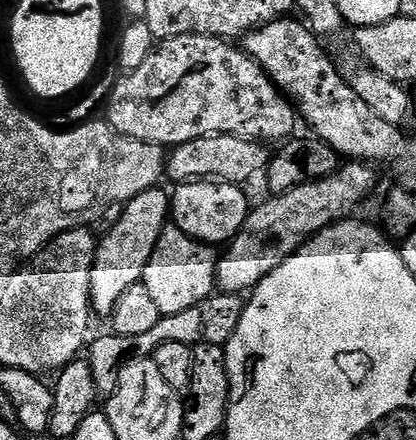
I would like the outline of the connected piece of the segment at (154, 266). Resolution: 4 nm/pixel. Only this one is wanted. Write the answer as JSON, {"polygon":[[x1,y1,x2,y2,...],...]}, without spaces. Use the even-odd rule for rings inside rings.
{"polygon":[[168,225,163,228,141,280,145,289,149,289,160,316,185,313,185,309,193,309,193,305,216,294,220,256,215,251,214,246,189,237,180,227]]}

